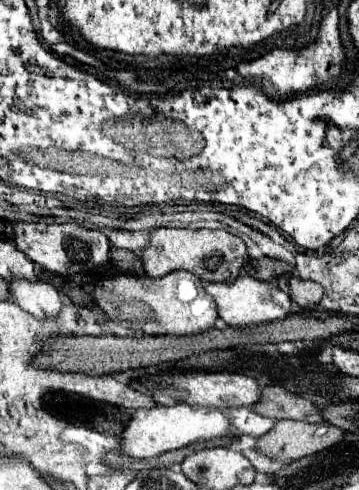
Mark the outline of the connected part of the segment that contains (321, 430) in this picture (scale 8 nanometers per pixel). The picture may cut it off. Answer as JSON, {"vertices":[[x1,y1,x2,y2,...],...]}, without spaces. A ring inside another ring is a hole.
{"vertices":[[280,420,276,426,258,438,256,450,268,458,298,460,326,450,342,440,342,430,330,424,308,424,296,420]]}

